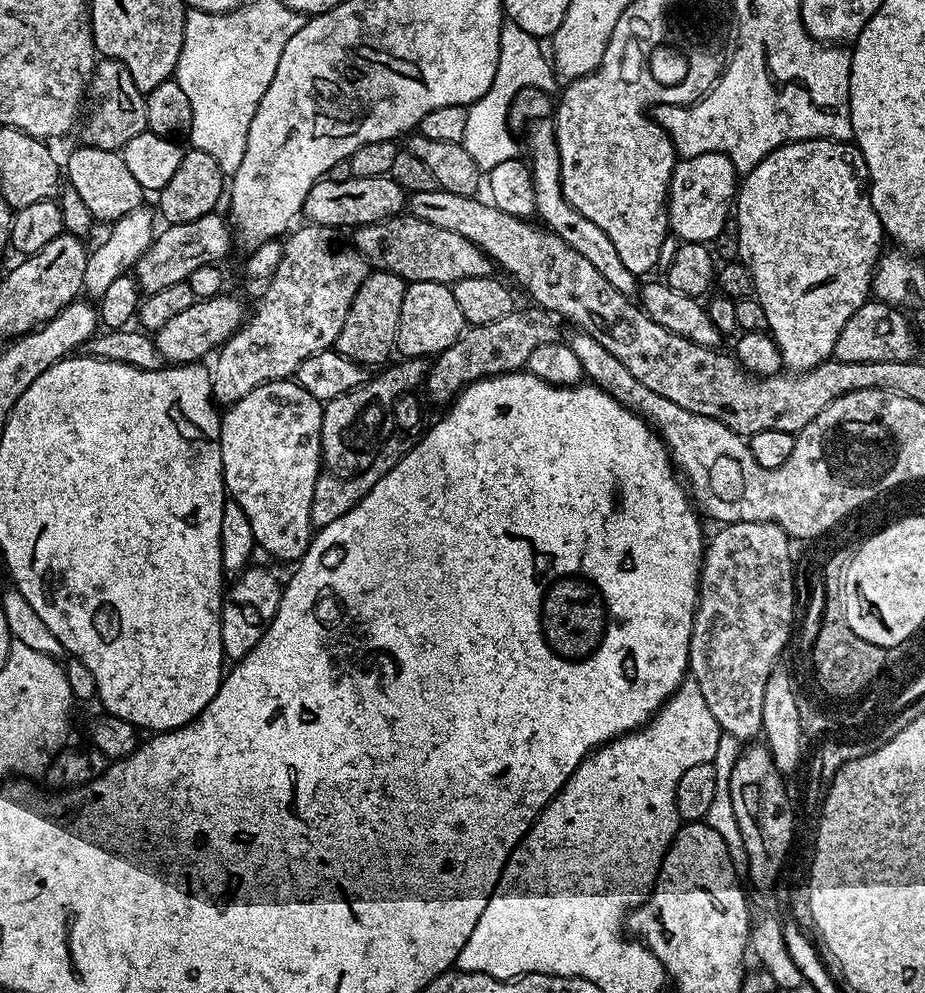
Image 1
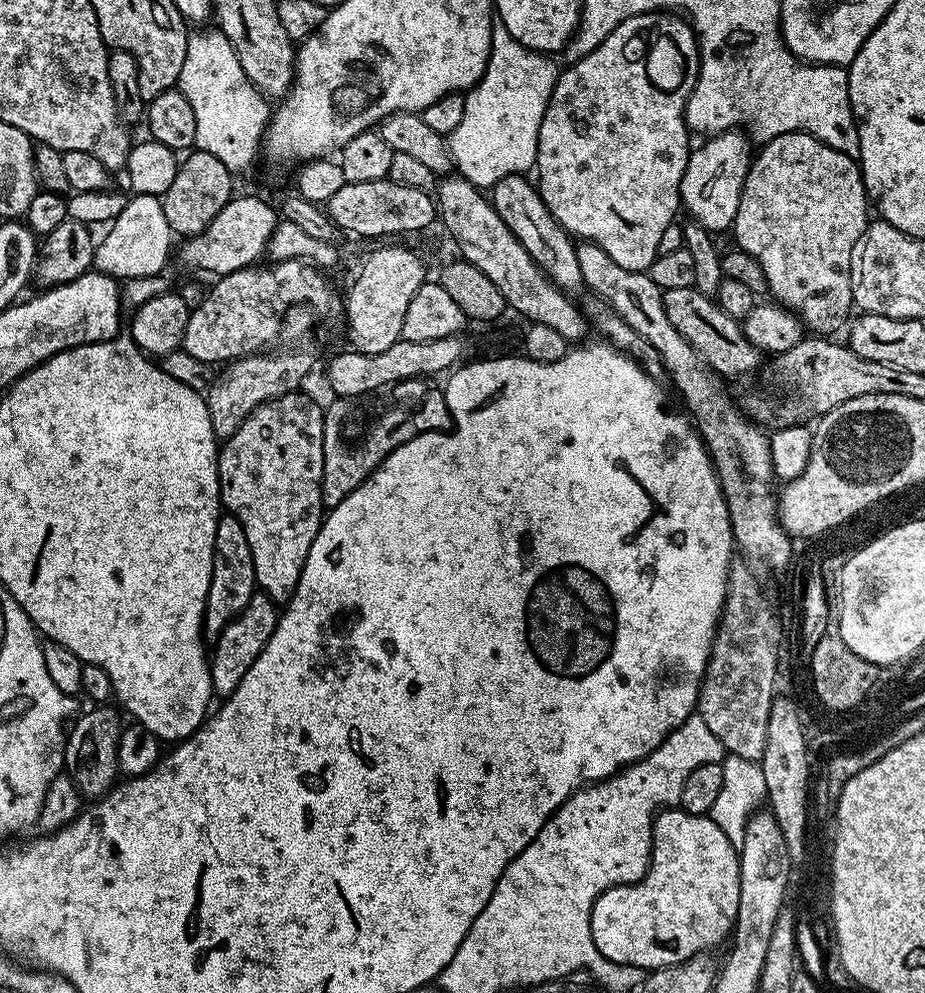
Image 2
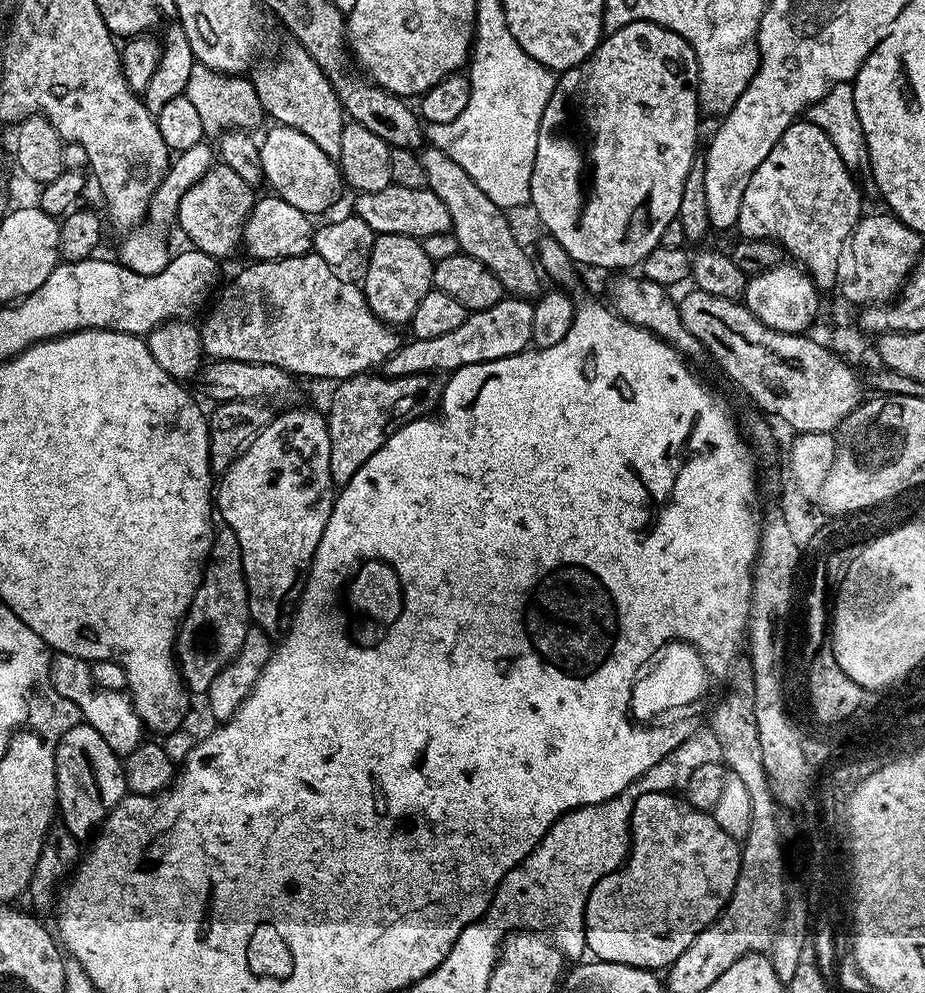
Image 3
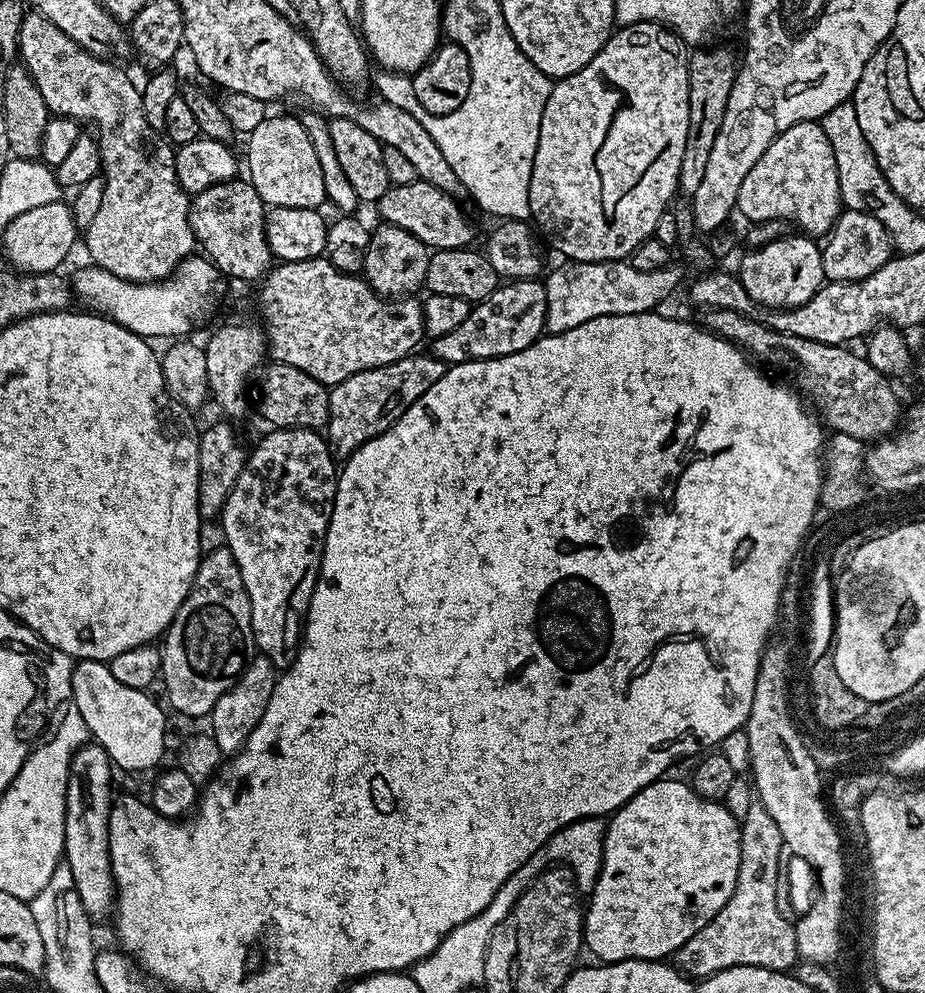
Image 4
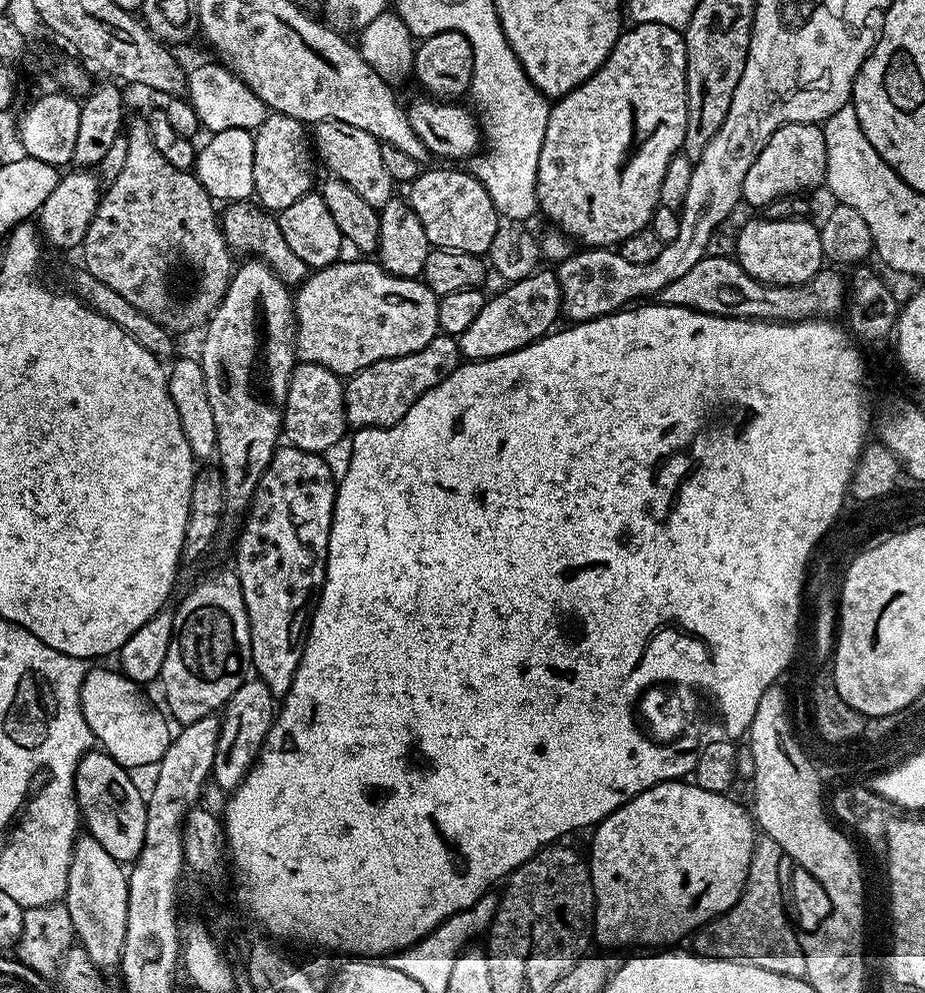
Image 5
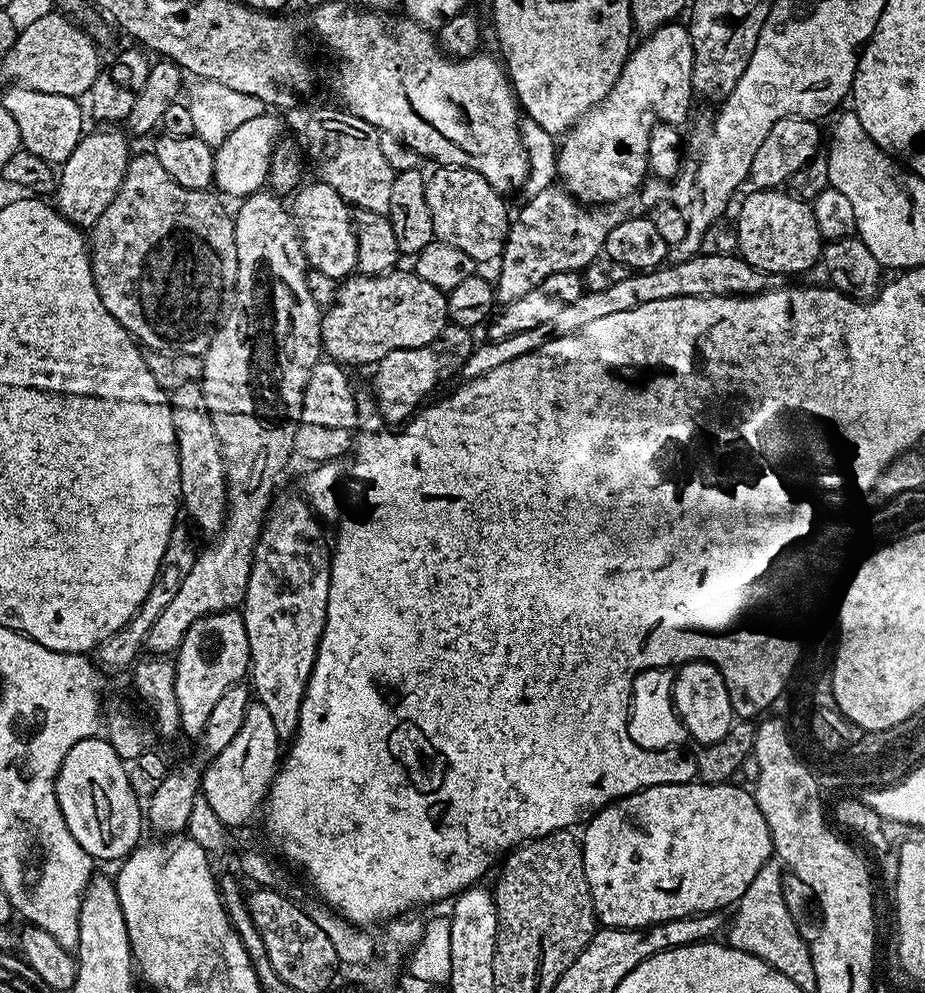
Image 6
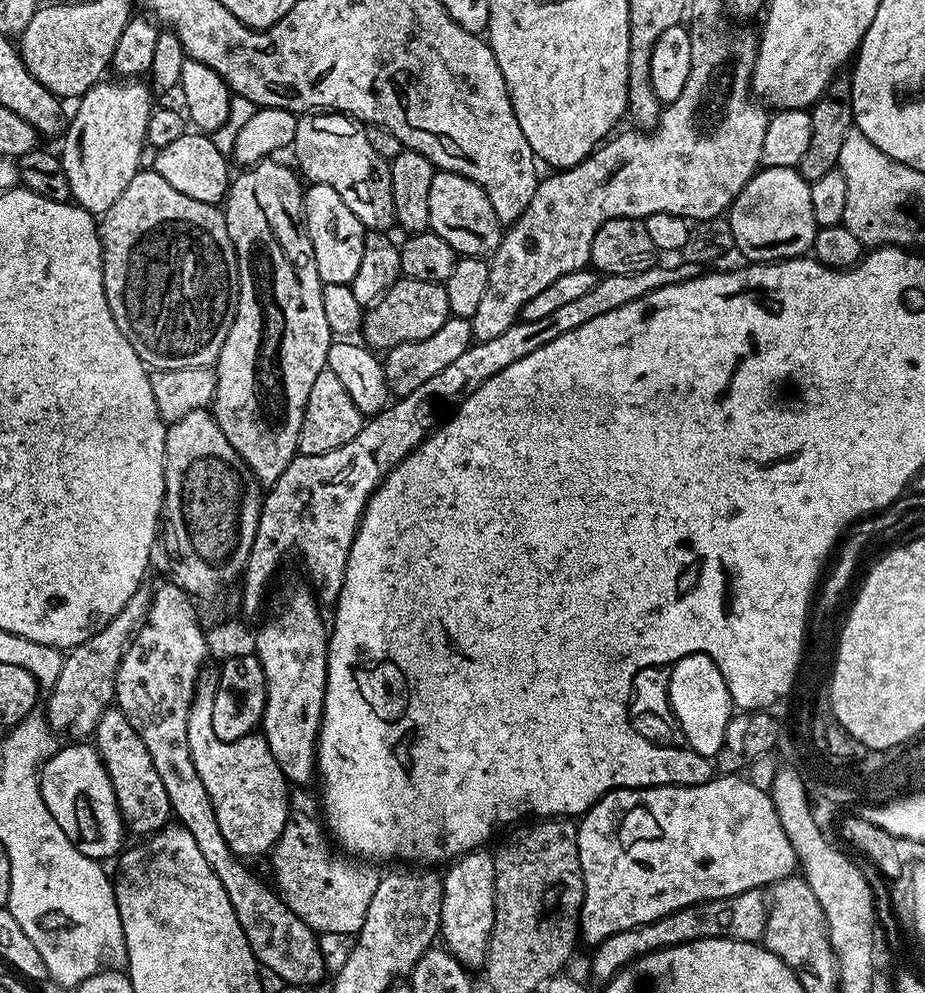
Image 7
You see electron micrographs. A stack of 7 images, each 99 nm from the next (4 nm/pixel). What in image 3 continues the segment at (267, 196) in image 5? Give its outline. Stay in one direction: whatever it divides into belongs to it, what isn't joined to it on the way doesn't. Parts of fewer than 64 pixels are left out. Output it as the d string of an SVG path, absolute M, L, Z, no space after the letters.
M273 125L259 143L264 179L277 195L309 216L332 207L344 191L339 165L323 154L306 134L293 127Z

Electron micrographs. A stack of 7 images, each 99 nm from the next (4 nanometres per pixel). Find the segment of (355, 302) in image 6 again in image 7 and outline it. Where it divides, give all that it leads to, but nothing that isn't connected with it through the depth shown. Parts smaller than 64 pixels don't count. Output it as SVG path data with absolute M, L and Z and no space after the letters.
M401 278L363 313L362 340L370 349L387 350L402 342L430 338L430 334L434 334L445 324L449 315L443 284Z

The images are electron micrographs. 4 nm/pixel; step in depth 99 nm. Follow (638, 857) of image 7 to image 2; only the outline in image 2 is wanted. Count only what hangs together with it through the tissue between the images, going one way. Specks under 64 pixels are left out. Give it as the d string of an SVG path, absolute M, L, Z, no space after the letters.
M668 806L656 813L656 820L652 823L652 857L648 863L648 872L636 884L623 884L617 888L606 890L594 902L592 907L592 921L590 930L596 943L596 950L606 957L611 957L618 964L630 964L633 968L641 970L655 970L665 968L671 964L680 964L689 960L691 956L712 950L715 944L720 944L733 931L738 914L738 894L740 893L740 857L738 852L730 844L726 834L714 824L709 815L699 816L683 812L678 806Z

